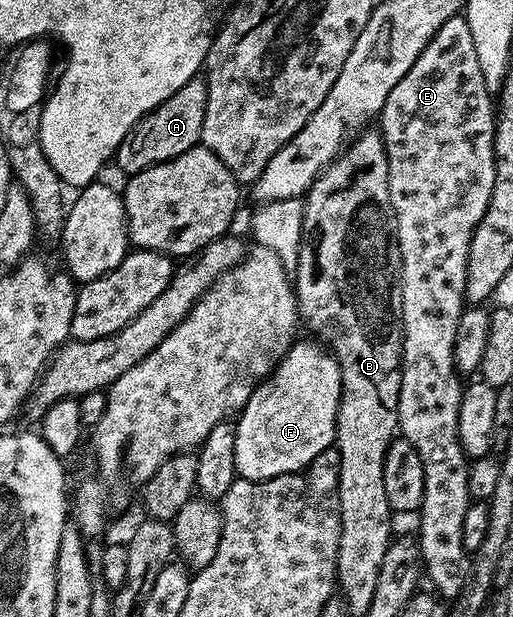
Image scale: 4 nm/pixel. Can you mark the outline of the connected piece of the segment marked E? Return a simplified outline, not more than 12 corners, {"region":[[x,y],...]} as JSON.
{"region":[[451,17],[379,114],[401,252],[415,540],[463,591],[453,360],[495,187],[495,97]]}

